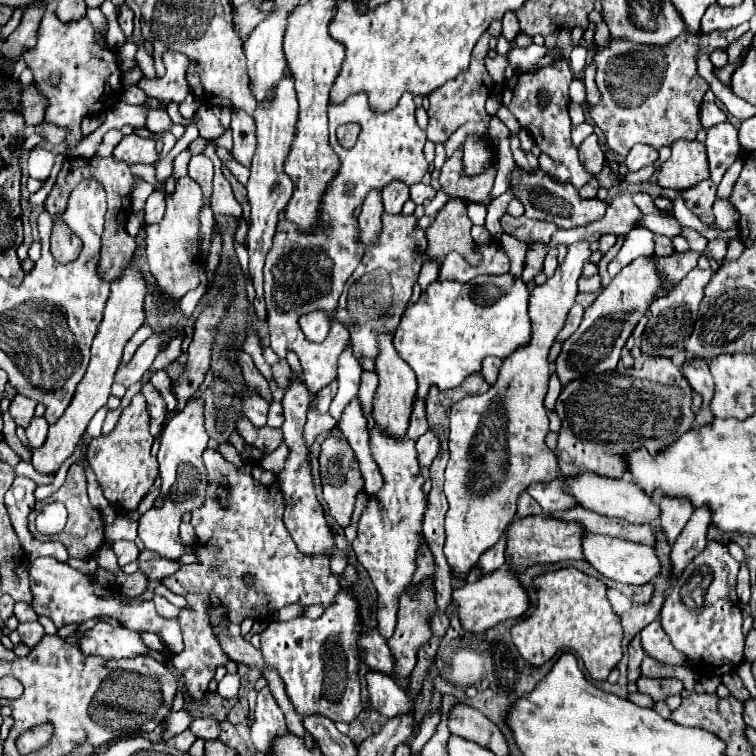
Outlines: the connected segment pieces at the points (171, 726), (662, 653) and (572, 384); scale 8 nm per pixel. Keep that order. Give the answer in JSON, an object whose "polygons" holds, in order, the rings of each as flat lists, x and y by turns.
{"polygons":[[[177,711,177,713,169,713,167,715,167,731,165,731,165,741,167,739,171,739,173,735,177,735,177,733,181,733,181,731,185,731,187,727,189,727,189,723,191,723,191,717,189,717,189,713,187,711]],[[653,621,649,623,641,633,641,645,643,645,643,651,653,657,655,661,663,663,663,665,689,665,687,659,683,657,683,653,679,653,667,633,663,633,663,627,659,621]],[[647,357,641,369,607,371,569,381,555,405,561,419,555,455,563,475,585,471,617,479,625,473,623,451,647,447,649,453,675,443,693,427,693,387,669,357]]]}

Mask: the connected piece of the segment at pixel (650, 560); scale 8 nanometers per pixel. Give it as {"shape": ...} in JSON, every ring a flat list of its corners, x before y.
{"shape":[[585,533,583,535,583,555,585,555,585,561,589,561,601,575,605,575,613,581,627,583,627,585,649,583,659,573,659,561,655,557,653,547,623,541,623,539,613,539,613,537,607,537,607,535]]}

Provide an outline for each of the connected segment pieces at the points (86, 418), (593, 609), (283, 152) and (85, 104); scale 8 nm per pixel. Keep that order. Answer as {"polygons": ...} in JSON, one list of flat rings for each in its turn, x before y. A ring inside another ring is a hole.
{"polygons":[[[127,265,123,277,111,285,111,295,109,295,109,301,105,307,105,315,103,315,99,331,93,339,93,345,91,345,91,363,87,367,85,377,77,385,77,391,75,391,71,405,65,409,63,417,55,425,49,427,47,441,43,443,43,447,33,451,31,463,33,463,37,473,55,475,59,471,59,467,73,455,73,451,75,451,77,443,81,441,93,415,107,403,107,399,111,395,115,369,121,363,121,353,123,353,125,341,131,339,131,335,143,325,143,317,145,317,143,297,145,297,145,281,143,281,139,271,135,271,131,265]],[[575,567,555,569,555,571,547,571,547,573,539,575,537,577,537,605,535,605,535,609,531,611,529,617,525,617,523,621,519,621,517,625,511,627,513,643,519,649,519,653,525,657,525,661,539,667,545,661,549,661,557,651,573,651,581,657,581,661,585,663,585,669,589,671,589,675,595,681,607,679,609,671,615,669,615,665,623,657,623,651,621,651,623,631,621,631,619,615,615,615,615,611,611,609,611,605,607,601,605,589,607,589,607,585,603,581,599,581,597,577,585,575]],[[281,79,275,91,275,99,267,109,257,109,255,111,255,125,257,125,257,151,251,163,251,177,249,183,245,185,247,189,247,199,251,205,251,225,249,225,249,235,247,235,247,251,249,251,249,273,253,277,253,287,257,291,257,297,253,301,253,307,259,315,259,319,265,319,265,299,263,299,263,265,265,257,271,249,275,227,279,221,279,213,285,209,287,201,291,199,293,185,283,169,285,159,291,151,291,145,295,141,295,123,297,123,297,97,293,89,291,79]],[[45,11,37,31,37,45,25,51,23,59,27,69,35,77,35,89,49,101,45,107,45,123,53,123,67,131,65,147,71,149,81,143,81,121,87,115,97,115,121,101,121,67,119,53,107,45,107,25,101,31,89,23,87,17,79,21,63,23,53,11],[113,73,115,73,115,95,113,95],[59,75,59,83,53,85,51,77]]]}

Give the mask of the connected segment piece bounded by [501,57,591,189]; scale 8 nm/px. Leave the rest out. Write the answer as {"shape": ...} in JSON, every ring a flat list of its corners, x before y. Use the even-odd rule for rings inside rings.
{"shape":[[559,57,555,63,551,63,547,67,527,71,527,73,515,73,505,83,501,101,517,117,521,127,533,135,539,149,543,153,547,153,555,163,561,163,569,169,571,185,575,189,581,189,591,177,583,171,579,157,577,157,577,149,571,145,571,121,569,121,569,113,567,113,571,81,573,81,573,73,571,73,569,61,565,57],[541,95,547,95,547,99,549,99,549,103,545,107,541,107,541,103,539,103]]}

